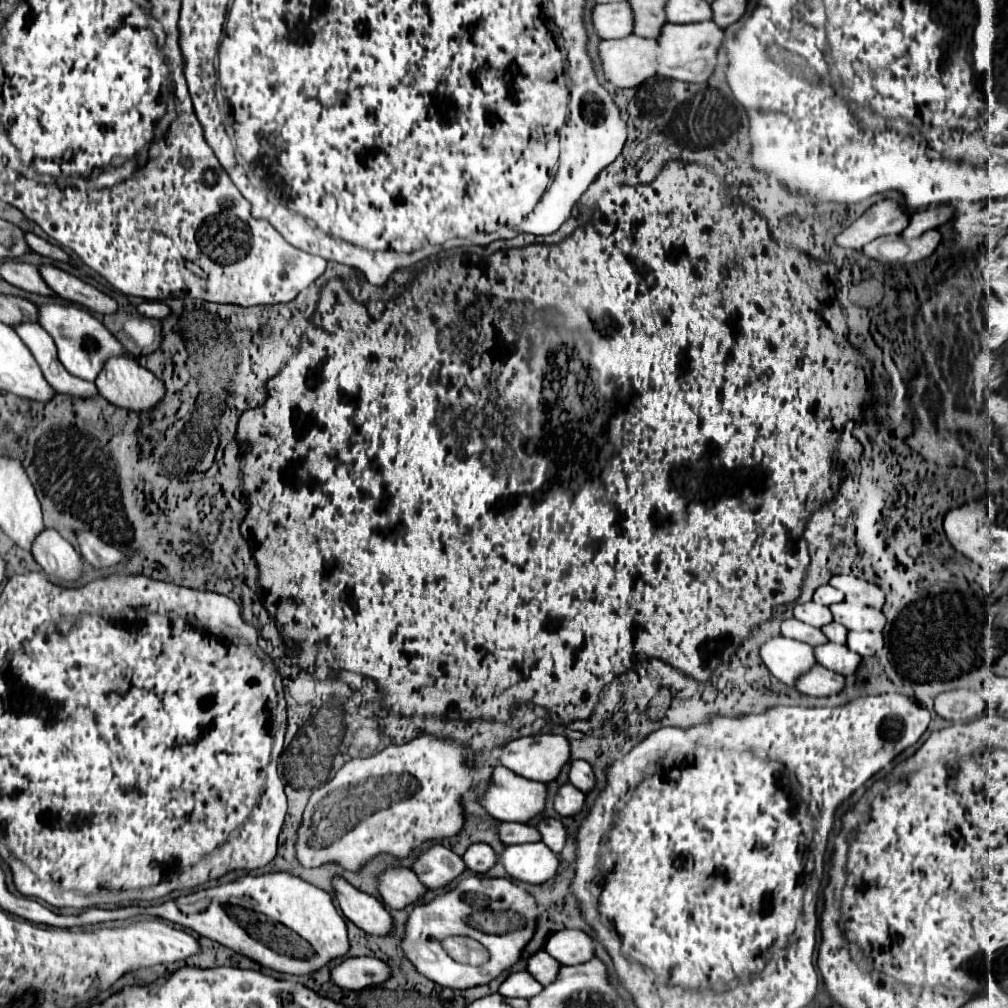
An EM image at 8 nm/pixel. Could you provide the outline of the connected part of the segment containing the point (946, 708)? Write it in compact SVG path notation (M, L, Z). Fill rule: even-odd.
M951 690L935 698L935 712L949 722L969 722L985 712L985 702L973 690Z

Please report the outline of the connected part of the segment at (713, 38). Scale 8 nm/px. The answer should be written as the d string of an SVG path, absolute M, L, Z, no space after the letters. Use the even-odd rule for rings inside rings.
M711 20L697 22L697 24L663 24L659 36L655 38L659 46L657 74L681 82L705 82L713 72L721 38L723 38L723 30L715 26L715 22Z

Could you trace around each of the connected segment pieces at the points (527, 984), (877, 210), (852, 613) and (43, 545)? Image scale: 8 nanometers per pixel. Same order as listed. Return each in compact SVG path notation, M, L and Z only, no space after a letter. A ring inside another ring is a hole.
M511 972L499 986L499 994L507 998L531 998L539 994L543 986L529 972Z
M881 200L873 204L863 216L859 216L851 226L847 226L835 238L835 244L841 248L861 250L875 238L901 234L907 228L907 222L909 216L893 200Z
M839 602L829 606L833 612L833 620L843 624L847 631L882 633L885 626L885 616L882 608L867 608L867 606L853 606L847 602Z
M45 530L33 544L33 558L45 574L59 582L79 582L83 578L81 554L55 530Z

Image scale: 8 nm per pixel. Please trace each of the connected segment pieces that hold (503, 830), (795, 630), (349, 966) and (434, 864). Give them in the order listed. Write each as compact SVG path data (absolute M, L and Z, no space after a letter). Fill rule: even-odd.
M499 822L497 834L503 844L525 844L525 842L539 842L539 832L535 826L519 824L519 822Z
M789 618L789 620L781 622L781 634L787 636L787 638L793 638L793 640L807 642L811 646L819 646L819 644L827 642L827 638L821 634L819 628L803 624L803 622L795 620L795 618Z
M345 958L331 968L331 980L345 990L363 990L371 984L385 982L391 970L377 958Z
M433 844L431 848L419 852L413 864L413 872L417 874L417 878L431 890L443 888L463 870L465 864L461 856L457 856L455 852L451 852L441 844Z

